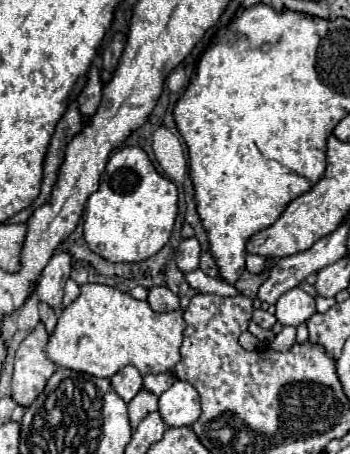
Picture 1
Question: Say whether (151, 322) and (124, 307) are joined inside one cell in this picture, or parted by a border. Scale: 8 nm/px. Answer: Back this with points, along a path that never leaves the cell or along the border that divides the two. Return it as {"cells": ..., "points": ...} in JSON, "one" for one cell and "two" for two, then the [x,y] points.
{"cells":"one","points":[[135,322]]}

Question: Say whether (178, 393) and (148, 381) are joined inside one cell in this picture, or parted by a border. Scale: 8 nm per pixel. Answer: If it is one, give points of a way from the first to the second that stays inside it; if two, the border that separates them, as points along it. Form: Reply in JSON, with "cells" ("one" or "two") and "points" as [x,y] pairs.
{"cells":"two","points":[[159,397],[163,392],[165,392],[165,390],[168,390],[173,385],[175,378]]}

